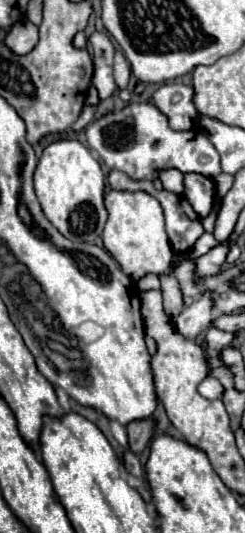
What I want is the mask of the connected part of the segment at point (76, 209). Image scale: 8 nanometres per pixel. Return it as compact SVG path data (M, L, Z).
M60 139L44 147L34 173L34 189L48 221L70 241L94 243L102 235L108 219L104 187L104 171L100 163L78 139Z

